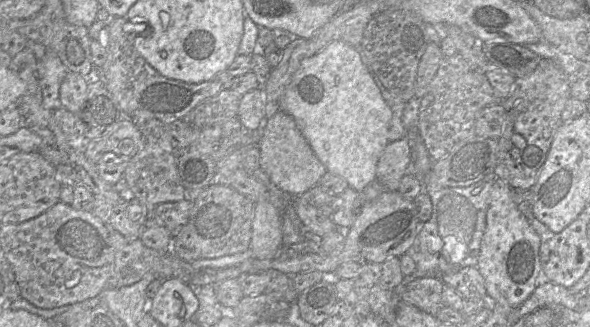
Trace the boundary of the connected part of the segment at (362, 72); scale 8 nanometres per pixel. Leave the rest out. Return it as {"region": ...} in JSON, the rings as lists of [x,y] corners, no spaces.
{"region":[[[334,40],[318,53],[304,58],[282,94],[280,110],[295,120],[303,137],[327,171],[345,179],[348,187],[360,192],[376,180],[377,162],[390,142],[388,133],[392,111],[363,63],[360,47],[358,49]]]}

